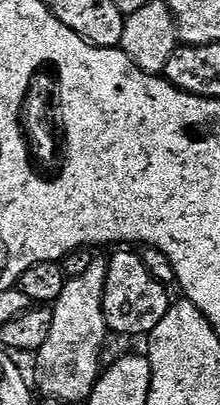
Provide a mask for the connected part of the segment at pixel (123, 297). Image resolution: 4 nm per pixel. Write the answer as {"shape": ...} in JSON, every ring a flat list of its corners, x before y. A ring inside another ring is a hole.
{"shape":[[123,247,112,252,115,254,107,261,103,310,108,330,112,334,124,333,127,337,142,338,149,335,153,327,161,323,161,319,165,319,173,297,167,294,168,286,151,274,151,269,143,262,142,256,138,252,130,253,127,249,130,248]]}

